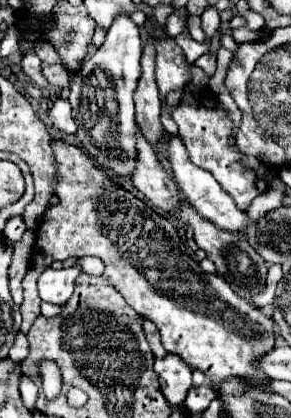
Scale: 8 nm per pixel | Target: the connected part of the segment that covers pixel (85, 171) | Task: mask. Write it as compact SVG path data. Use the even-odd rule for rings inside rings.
M61 139L53 141L51 145L53 145L57 165L59 165L57 187L55 187L55 195L59 197L59 203L47 209L39 225L39 231L37 231L37 249L31 261L31 269L27 271L23 279L25 299L21 303L21 313L23 313L21 331L27 333L39 315L39 303L41 303L37 295L39 275L53 261L65 261L67 257L95 255L105 261L107 265L105 273L111 285L123 295L123 299L137 313L143 313L145 319L153 321L159 327L163 347L169 353L179 355L193 369L203 369L213 389L219 389L219 383L227 377L243 377L243 379L263 385L267 377L261 371L253 369L251 361L253 357L259 357L275 347L273 319L267 317L261 309L253 307L249 301L241 299L237 293L233 293L233 289L227 285L227 281L223 281L223 277L203 273L199 263L191 257L187 245L177 235L177 229L165 217L155 213L153 209L149 209L147 213L147 205L141 199L137 199L133 193L125 191L121 185L113 183L107 171L99 169L95 161L87 157L87 151L83 147L65 143Z

